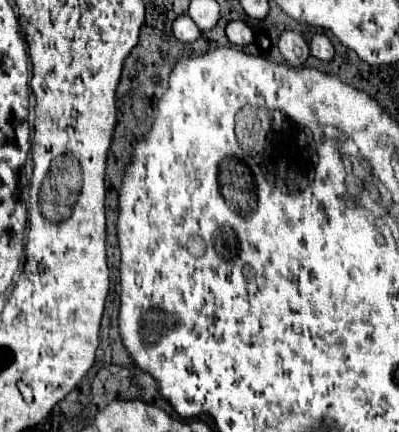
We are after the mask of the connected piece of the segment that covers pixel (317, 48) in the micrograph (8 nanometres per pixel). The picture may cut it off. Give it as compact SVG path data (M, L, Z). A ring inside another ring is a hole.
M313 35L309 41L309 51L313 57L317 57L321 61L333 59L333 45L325 35Z

